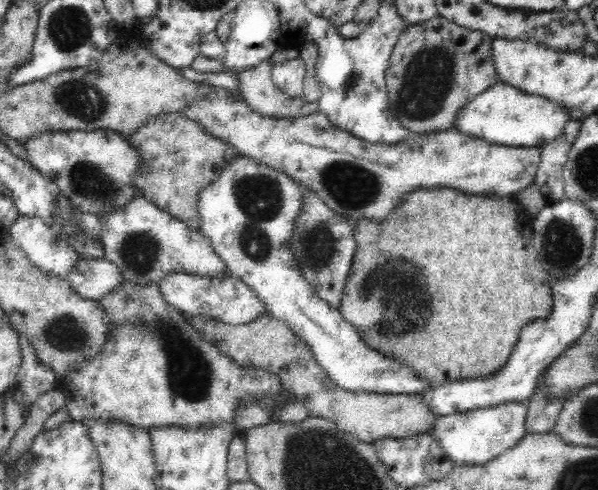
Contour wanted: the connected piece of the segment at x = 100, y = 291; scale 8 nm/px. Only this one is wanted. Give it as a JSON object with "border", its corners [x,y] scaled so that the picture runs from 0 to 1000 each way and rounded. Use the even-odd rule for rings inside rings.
{"border":[[[172,524],[151,533],[132,529],[110,569],[130,604],[159,616],[189,594],[206,573],[206,563],[189,535]]]}

